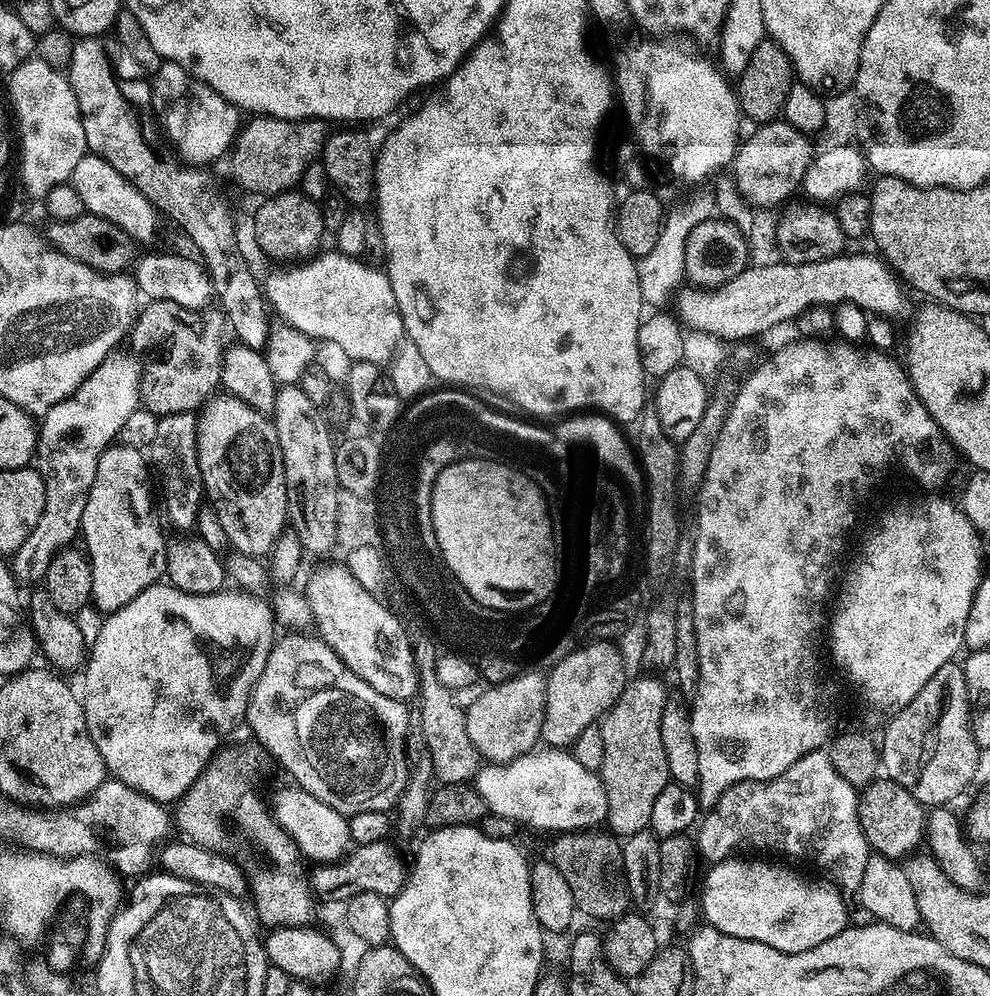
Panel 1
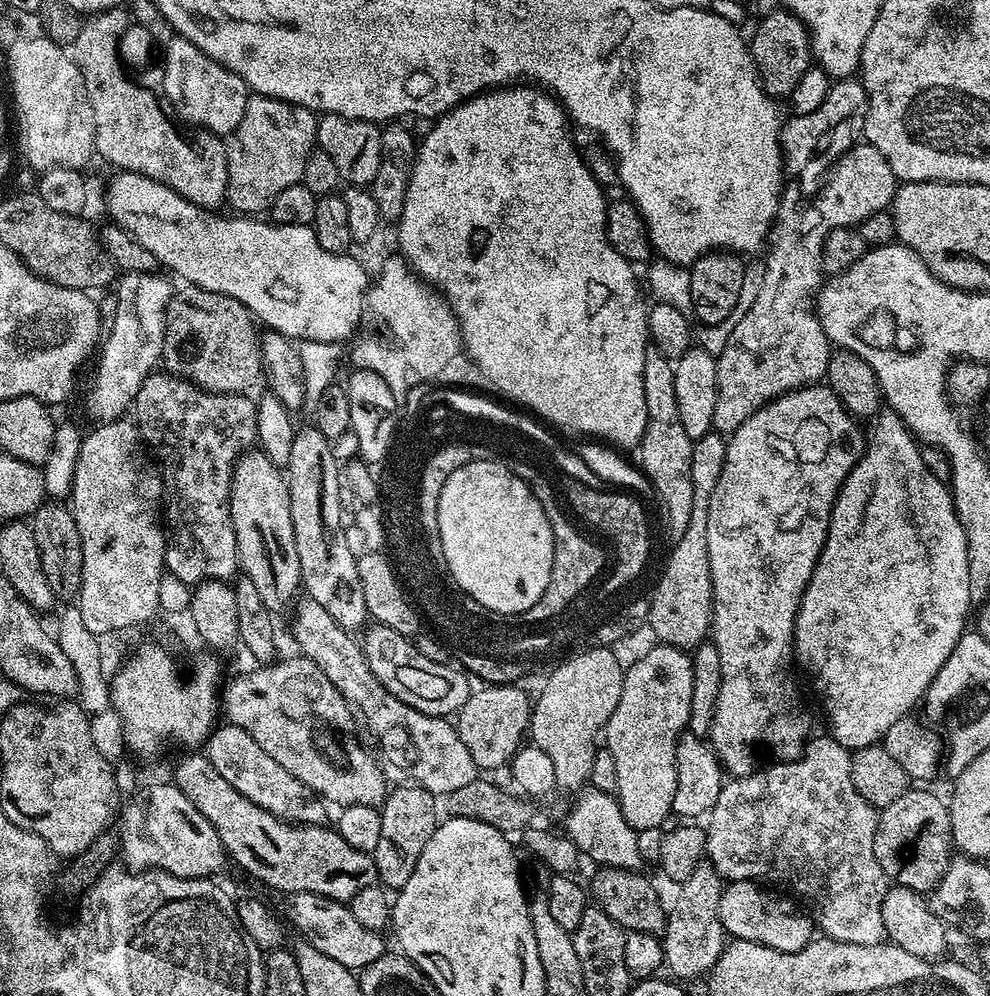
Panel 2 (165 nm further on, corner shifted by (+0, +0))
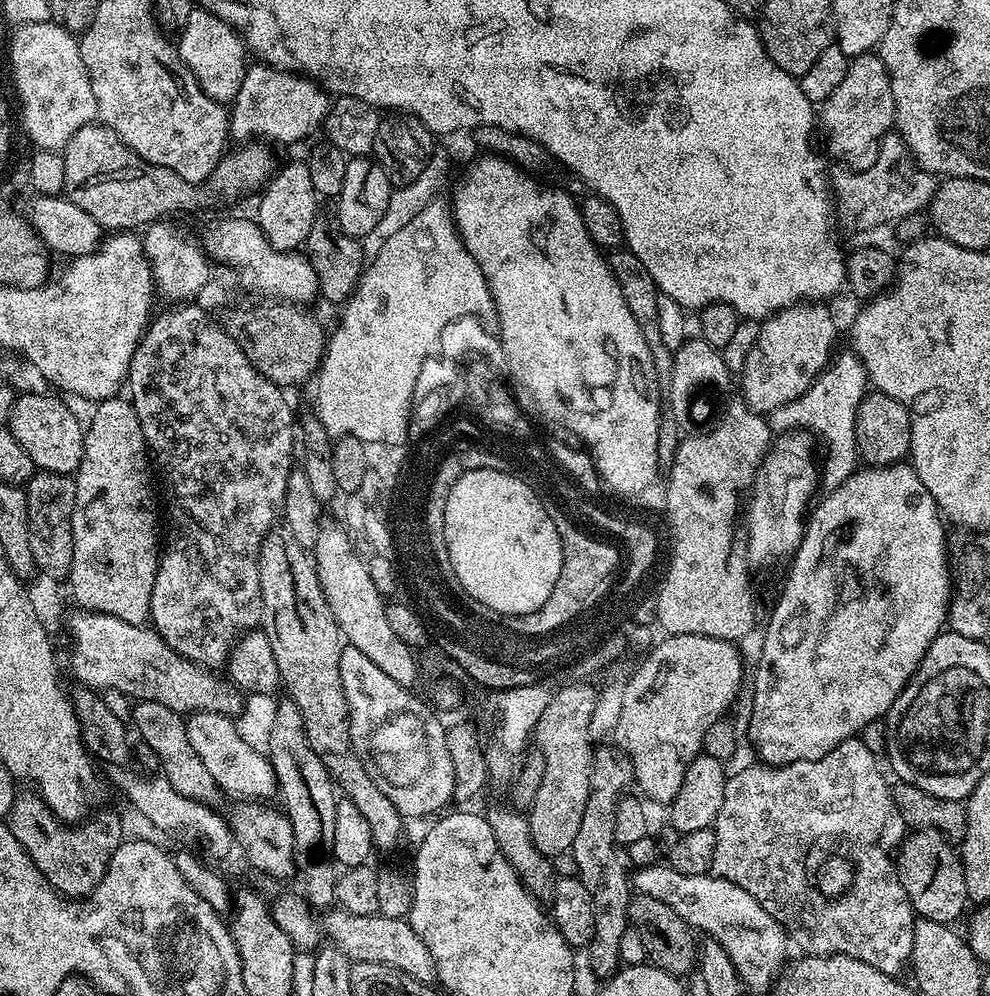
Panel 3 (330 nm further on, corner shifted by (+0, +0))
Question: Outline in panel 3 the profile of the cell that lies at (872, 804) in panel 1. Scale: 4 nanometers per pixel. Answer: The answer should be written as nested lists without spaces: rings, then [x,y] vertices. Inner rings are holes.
[[[918,828],[905,835],[903,844],[895,853],[896,873],[910,898],[912,909],[921,920],[952,926],[960,915],[965,915],[964,907],[969,907],[964,862],[952,844],[943,832]]]

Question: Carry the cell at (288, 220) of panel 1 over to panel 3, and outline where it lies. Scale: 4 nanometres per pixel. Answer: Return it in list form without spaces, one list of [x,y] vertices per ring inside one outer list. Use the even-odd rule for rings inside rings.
[[[307,163],[288,164],[285,168],[277,167],[271,180],[259,193],[260,201],[256,204],[254,219],[262,234],[274,246],[283,252],[296,252],[308,243],[308,235],[318,218],[316,203],[318,197],[314,182],[310,182],[310,170]]]

